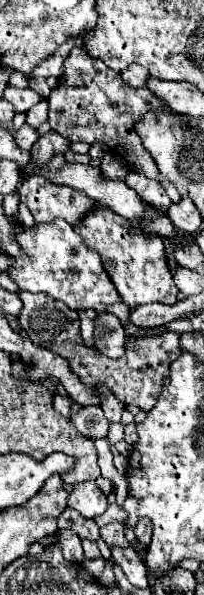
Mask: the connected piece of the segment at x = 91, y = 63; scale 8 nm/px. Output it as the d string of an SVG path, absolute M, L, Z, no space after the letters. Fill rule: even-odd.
M75 45L71 53L63 61L63 73L51 91L49 103L49 123L51 129L63 133L69 141L85 141L85 143L103 143L113 155L121 157L131 171L143 173L151 179L159 180L160 174L153 157L141 143L135 125L143 119L145 113L171 113L167 103L163 103L155 93L147 87L135 89L129 87L119 73L109 69L97 57L91 57L83 47Z

